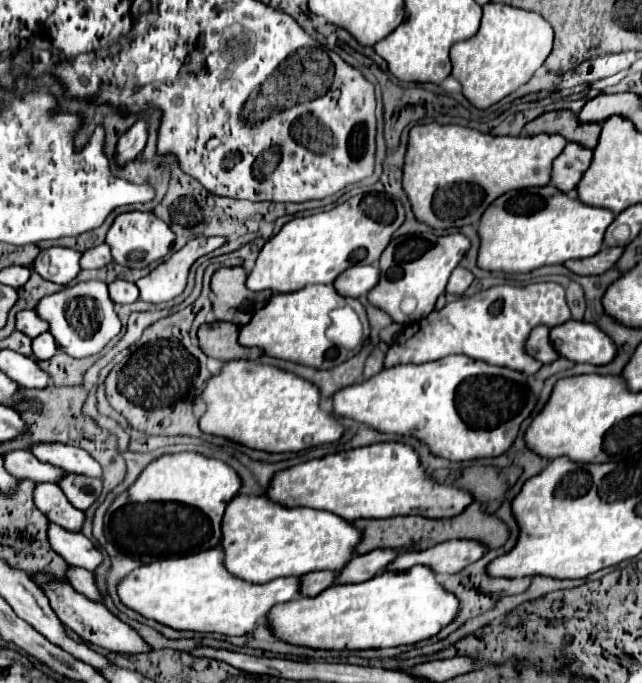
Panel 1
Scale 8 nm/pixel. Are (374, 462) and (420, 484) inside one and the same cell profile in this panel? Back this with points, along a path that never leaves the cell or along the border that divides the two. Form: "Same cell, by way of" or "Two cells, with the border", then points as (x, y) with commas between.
Same cell, by way of (393, 484)

